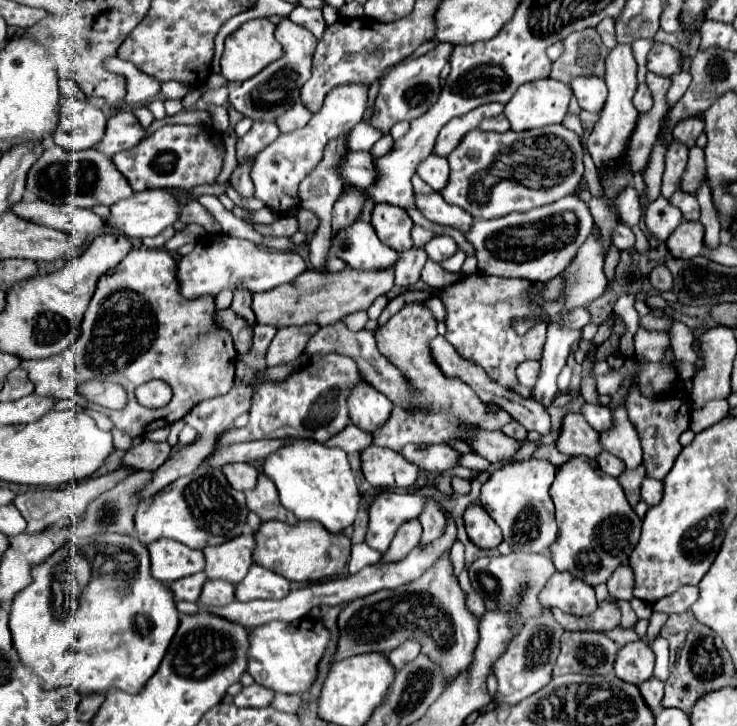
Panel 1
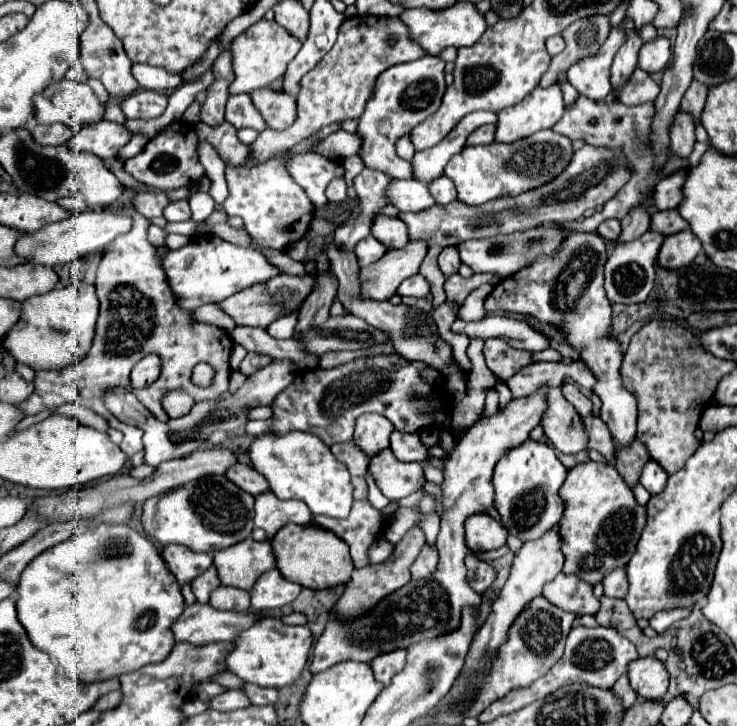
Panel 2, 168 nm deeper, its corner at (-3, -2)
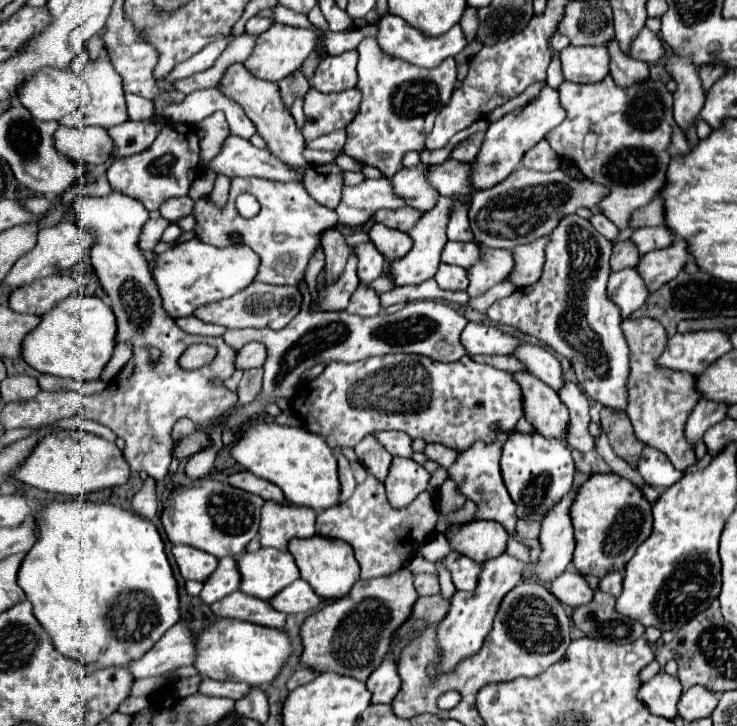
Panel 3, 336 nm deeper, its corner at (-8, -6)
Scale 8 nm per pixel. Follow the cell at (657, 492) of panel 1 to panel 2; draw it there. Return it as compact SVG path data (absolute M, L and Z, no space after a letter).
M649 460L649 462L643 466L643 472L641 472L639 482L641 482L651 494L659 494L659 492L665 488L667 478L669 478L669 474L667 474L655 460Z

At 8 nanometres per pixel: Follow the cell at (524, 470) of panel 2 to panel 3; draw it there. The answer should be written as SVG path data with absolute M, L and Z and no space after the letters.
M512 432L502 448L502 480L516 504L516 518L526 522L542 522L544 514L564 498L574 486L574 462L568 446L560 438L544 438L542 434Z

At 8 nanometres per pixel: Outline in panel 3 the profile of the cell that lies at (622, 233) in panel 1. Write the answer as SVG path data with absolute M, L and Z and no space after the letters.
M594 214L594 216L590 218L590 222L592 222L592 226L594 226L604 238L608 238L610 242L616 240L618 234L620 234L620 230L618 230L608 218L604 218L604 214Z

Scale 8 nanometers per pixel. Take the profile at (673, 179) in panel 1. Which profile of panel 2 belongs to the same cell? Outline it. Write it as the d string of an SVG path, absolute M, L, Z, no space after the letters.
M677 110L673 124L669 126L669 138L671 138L671 144L669 144L671 150L687 158L695 144L695 118L689 112Z

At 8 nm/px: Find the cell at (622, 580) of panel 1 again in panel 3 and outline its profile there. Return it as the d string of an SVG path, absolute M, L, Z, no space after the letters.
M612 572L612 574L604 576L604 578L600 580L600 590L612 594L614 598L618 598L618 596L620 596L620 590L622 590L622 574Z

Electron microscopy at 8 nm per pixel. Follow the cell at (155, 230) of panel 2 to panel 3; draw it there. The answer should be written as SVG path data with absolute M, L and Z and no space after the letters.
M156 218L156 220L148 220L146 222L146 226L142 228L142 234L140 234L140 240L138 240L138 246L140 246L140 250L152 250L158 242L160 242L160 238L162 238L162 232L164 232L164 228L168 226L170 222L168 220L164 220L164 218Z

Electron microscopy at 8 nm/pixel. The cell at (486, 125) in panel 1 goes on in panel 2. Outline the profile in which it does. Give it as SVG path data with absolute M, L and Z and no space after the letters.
M485 124L479 126L475 132L469 134L467 146L477 146L477 144L491 144L495 140L495 124Z

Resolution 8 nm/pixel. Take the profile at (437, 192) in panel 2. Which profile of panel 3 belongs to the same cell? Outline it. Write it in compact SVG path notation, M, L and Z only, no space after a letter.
M454 198L452 202L452 214L448 220L448 240L472 242L472 232L468 224L468 206L464 206L460 198Z

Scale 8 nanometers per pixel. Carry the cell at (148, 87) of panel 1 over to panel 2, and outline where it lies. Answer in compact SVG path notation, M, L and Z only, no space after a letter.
M135 64L133 76L141 88L157 90L161 94L171 94L175 88L179 88L183 84L179 74L171 74L165 68L157 68L157 66L149 66L149 64Z

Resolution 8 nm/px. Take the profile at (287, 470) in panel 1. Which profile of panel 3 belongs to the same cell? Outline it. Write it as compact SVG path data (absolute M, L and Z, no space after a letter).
M256 424L244 436L230 448L232 458L242 464L252 474L270 480L272 484L280 486L284 492L284 498L296 506L310 506L312 510L326 510L336 504L340 504L340 480L338 480L338 464L336 456L326 444L326 440L318 434L310 434L304 428L292 428L292 426L280 426L280 424Z

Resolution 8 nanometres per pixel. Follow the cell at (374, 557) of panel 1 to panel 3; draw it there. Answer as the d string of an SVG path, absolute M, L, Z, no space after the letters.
M418 552L404 564L404 568L408 568L408 570L412 570L414 574L416 572L432 572L432 574L436 574L436 568L434 568L434 564L432 562L428 562L426 558L422 558Z

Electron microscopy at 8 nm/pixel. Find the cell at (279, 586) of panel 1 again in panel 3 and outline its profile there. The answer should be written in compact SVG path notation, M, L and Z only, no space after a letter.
M304 580L292 582L292 586L286 586L286 590L280 590L276 598L270 600L272 608L284 614L298 614L298 612L310 612L318 606L320 596L308 586Z

